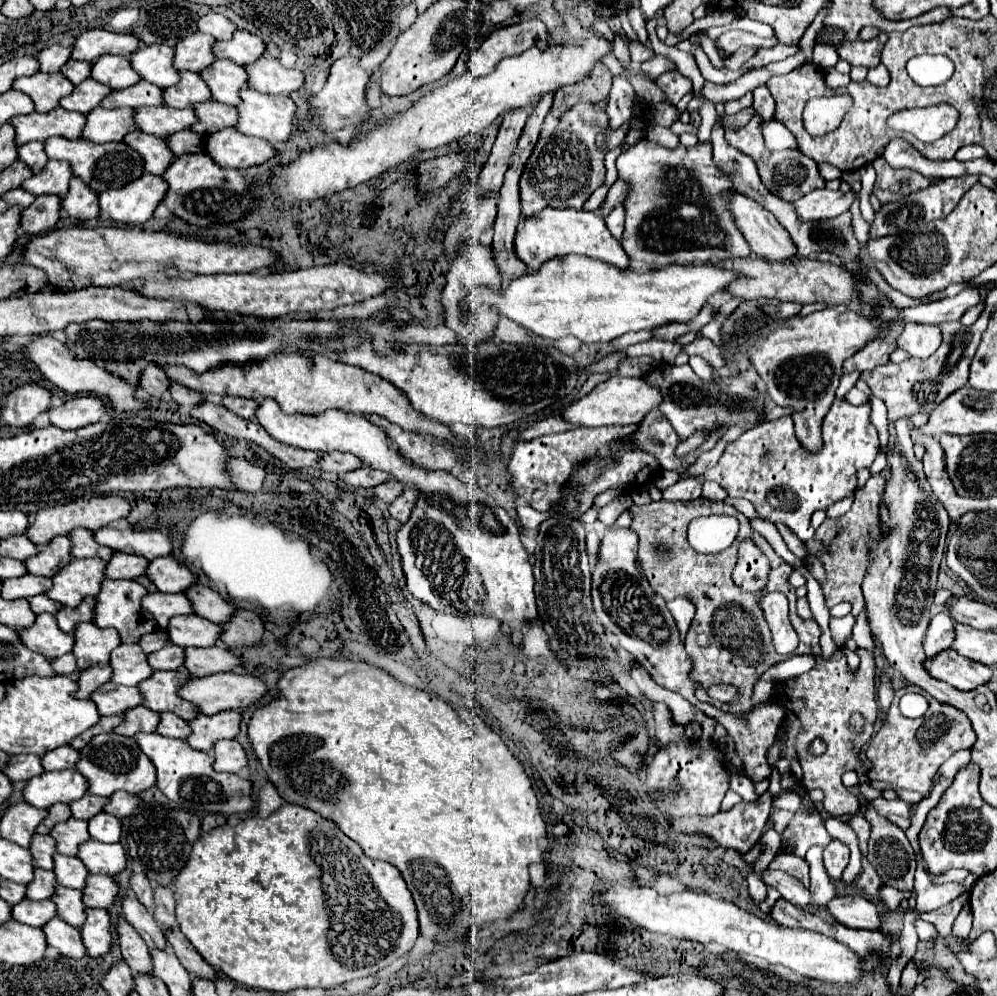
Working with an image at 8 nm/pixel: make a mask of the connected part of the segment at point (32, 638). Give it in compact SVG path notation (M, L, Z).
M42 613L36 617L36 623L28 629L20 631L20 637L24 645L48 659L62 657L72 651L74 647L74 637L68 633L62 633L58 629L58 623L54 621L54 615Z

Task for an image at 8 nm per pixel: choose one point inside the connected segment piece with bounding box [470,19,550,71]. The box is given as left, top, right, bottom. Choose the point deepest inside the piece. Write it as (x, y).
(513, 40)

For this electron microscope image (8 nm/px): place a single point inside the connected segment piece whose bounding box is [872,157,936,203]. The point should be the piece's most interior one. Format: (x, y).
(891, 184)

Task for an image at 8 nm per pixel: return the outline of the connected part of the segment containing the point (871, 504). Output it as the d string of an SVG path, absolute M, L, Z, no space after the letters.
M874 475L868 479L864 489L856 491L856 503L852 509L842 515L846 517L846 527L844 519L826 519L826 523L818 529L816 539L824 545L824 553L820 555L820 561L826 569L826 581L822 583L824 599L828 609L831 609L840 601L850 601L852 603L852 615L858 615L862 609L862 579L866 573L866 563L868 555L866 549L872 543L872 537L880 533L880 523L878 523L878 509L880 509L880 497L884 493L886 479L882 475Z

